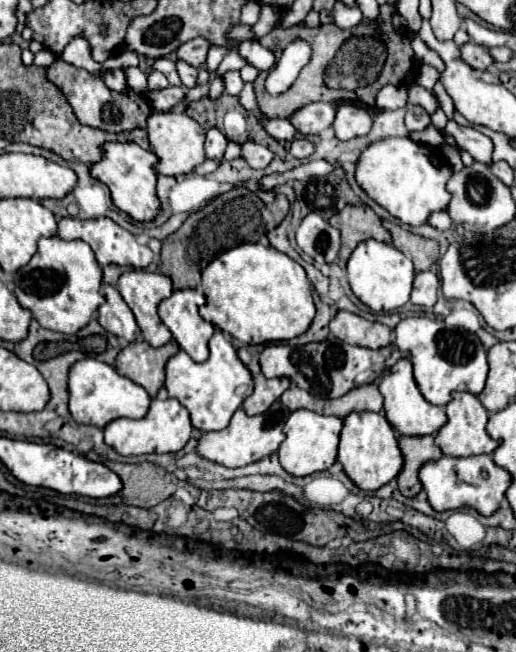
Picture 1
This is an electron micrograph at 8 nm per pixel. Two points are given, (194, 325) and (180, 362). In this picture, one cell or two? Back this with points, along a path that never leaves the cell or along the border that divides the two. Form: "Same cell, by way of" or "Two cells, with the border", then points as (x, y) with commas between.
Two cells, with the border (180, 349), (186, 351), (193, 361), (204, 363), (210, 355), (208, 344), (217, 329)

